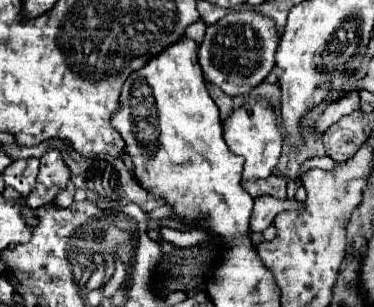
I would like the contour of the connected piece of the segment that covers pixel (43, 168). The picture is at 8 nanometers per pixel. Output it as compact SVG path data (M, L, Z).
M48 150L40 158L40 174L38 182L44 186L60 186L66 188L66 182L70 180L70 168L62 162L60 150Z

